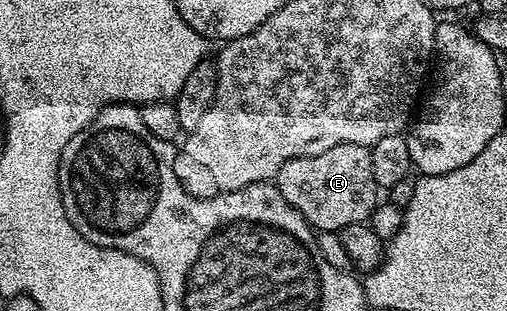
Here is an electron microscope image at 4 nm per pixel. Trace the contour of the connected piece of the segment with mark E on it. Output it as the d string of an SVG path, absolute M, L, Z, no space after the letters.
M342 143L338 147L330 147L330 151L322 151L322 155L290 159L276 172L274 183L282 199L293 205L306 218L313 230L325 233L336 233L351 225L367 222L378 204L378 190L374 183L374 175L370 171L370 148L358 143Z

